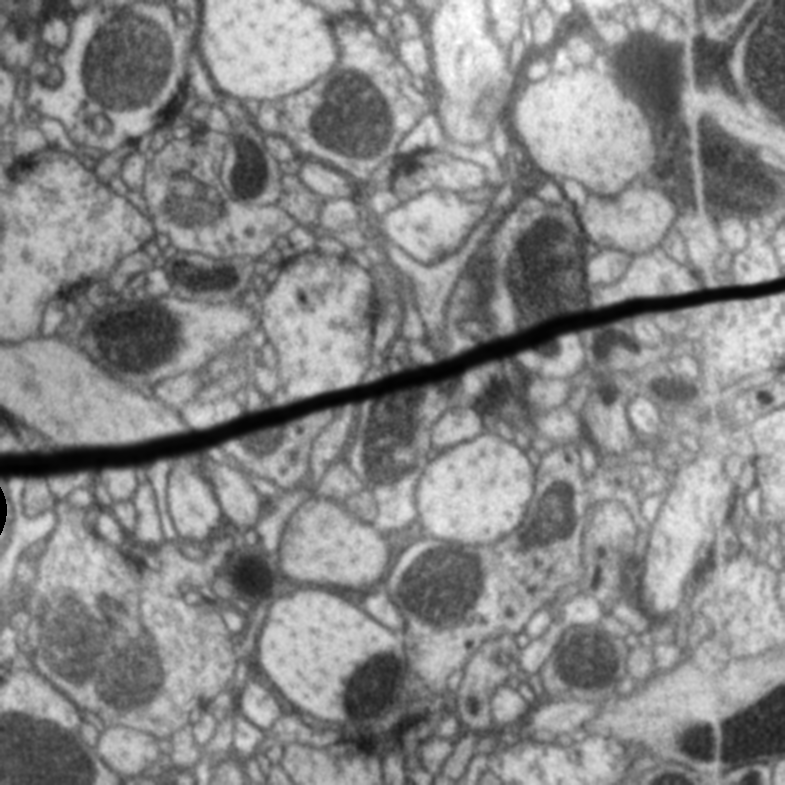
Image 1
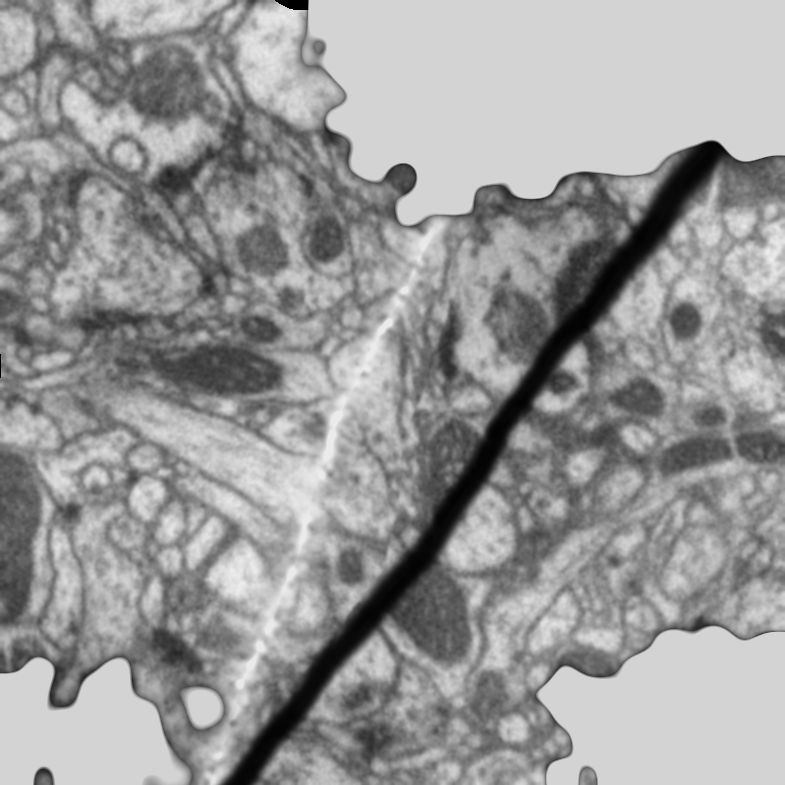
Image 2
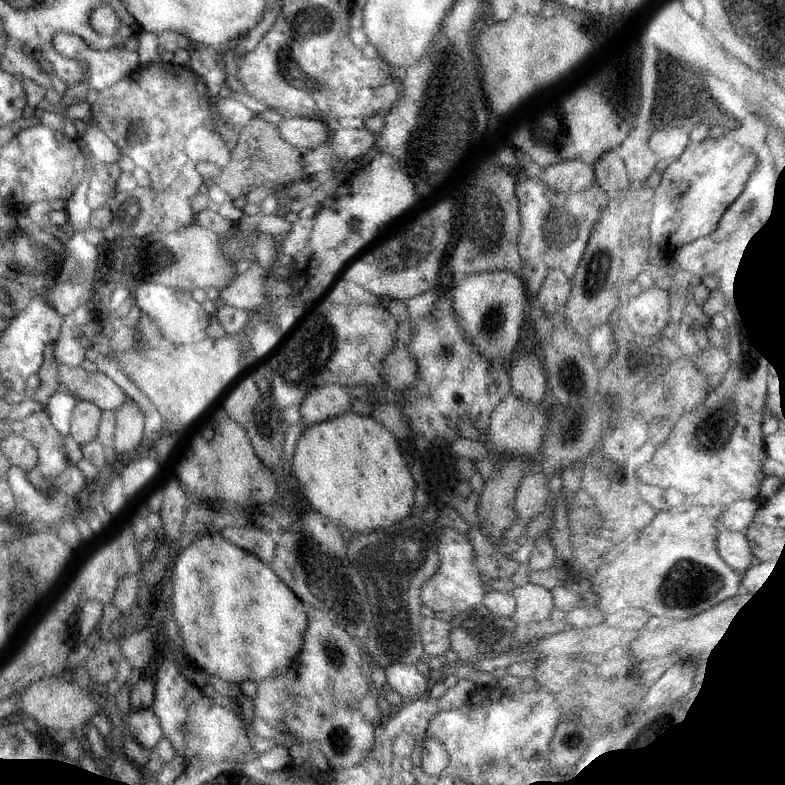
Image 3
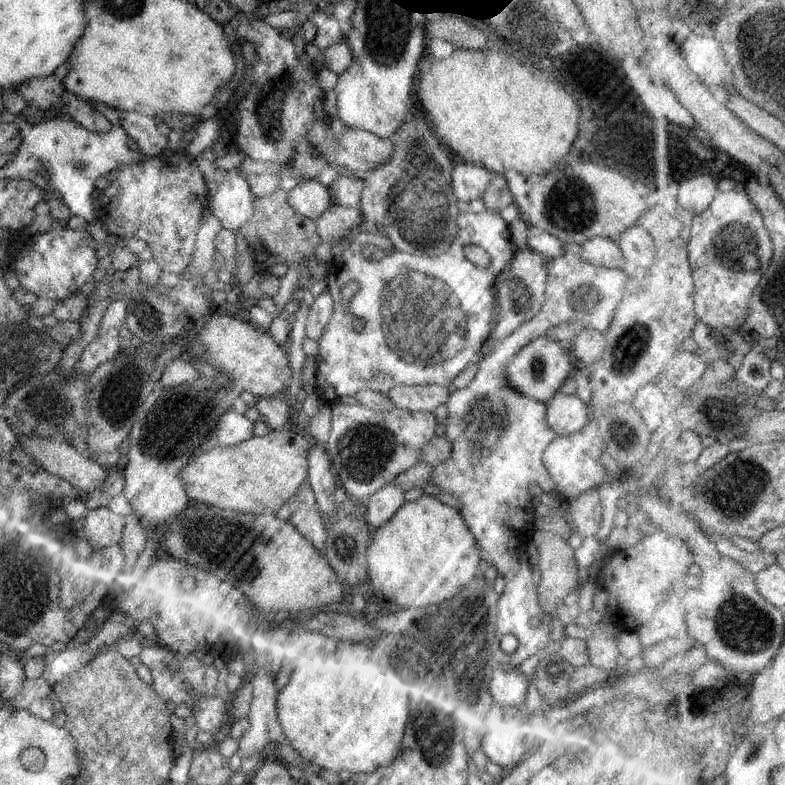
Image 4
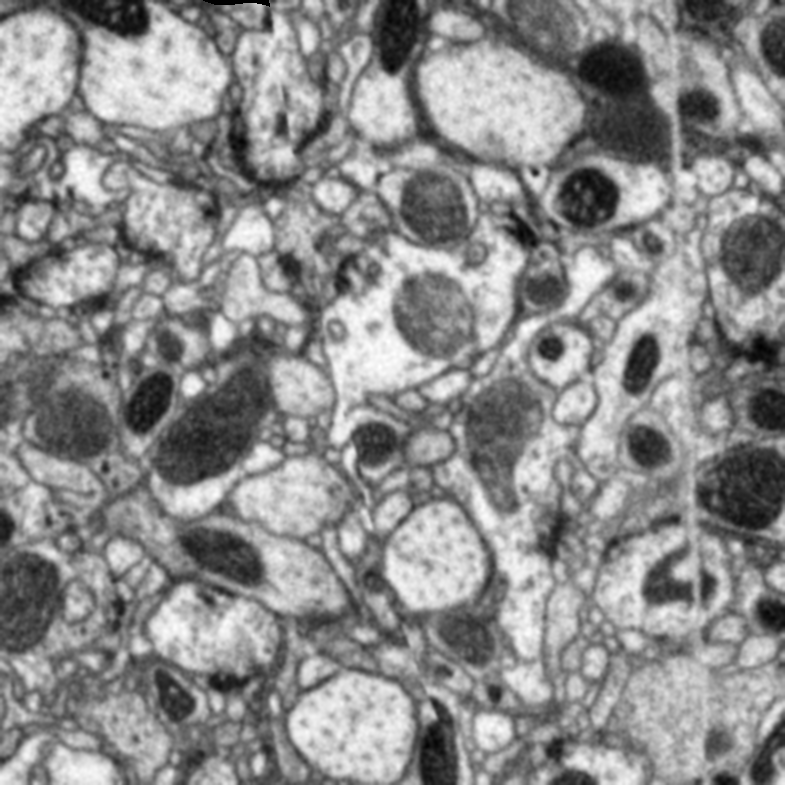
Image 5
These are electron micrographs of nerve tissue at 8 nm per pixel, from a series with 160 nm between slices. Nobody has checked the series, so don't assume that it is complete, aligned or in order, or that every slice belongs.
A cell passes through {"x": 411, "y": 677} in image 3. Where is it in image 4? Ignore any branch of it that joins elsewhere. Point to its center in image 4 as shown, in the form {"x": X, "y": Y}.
{"x": 502, "y": 744}

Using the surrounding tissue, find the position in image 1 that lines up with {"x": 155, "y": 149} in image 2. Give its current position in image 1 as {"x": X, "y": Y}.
{"x": 106, "y": 126}

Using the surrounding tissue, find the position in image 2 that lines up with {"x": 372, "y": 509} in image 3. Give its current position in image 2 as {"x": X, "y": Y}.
{"x": 472, "y": 558}

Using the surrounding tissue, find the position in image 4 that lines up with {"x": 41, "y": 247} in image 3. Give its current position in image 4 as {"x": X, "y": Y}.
{"x": 56, "y": 348}

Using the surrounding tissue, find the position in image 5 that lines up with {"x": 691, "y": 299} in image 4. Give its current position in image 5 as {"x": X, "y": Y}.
{"x": 707, "y": 293}

